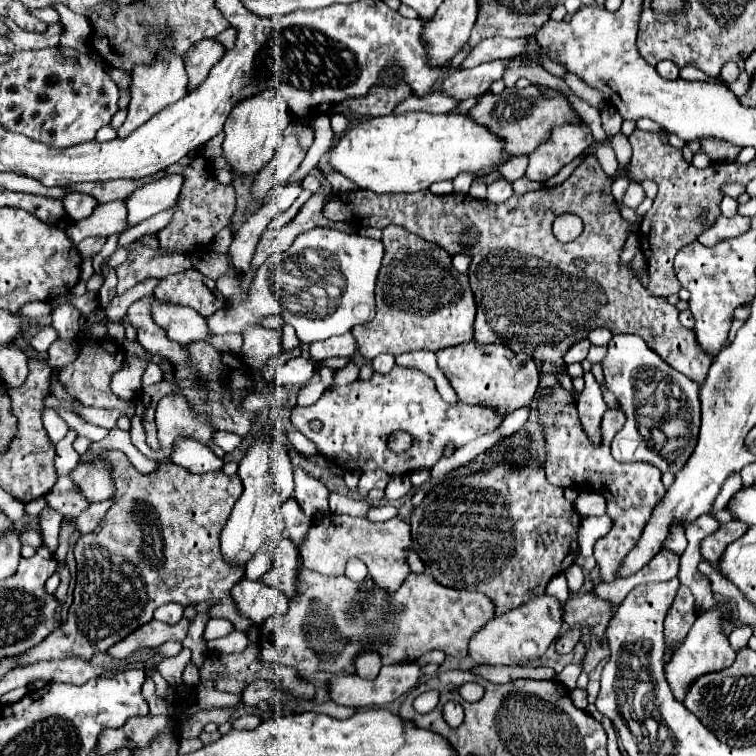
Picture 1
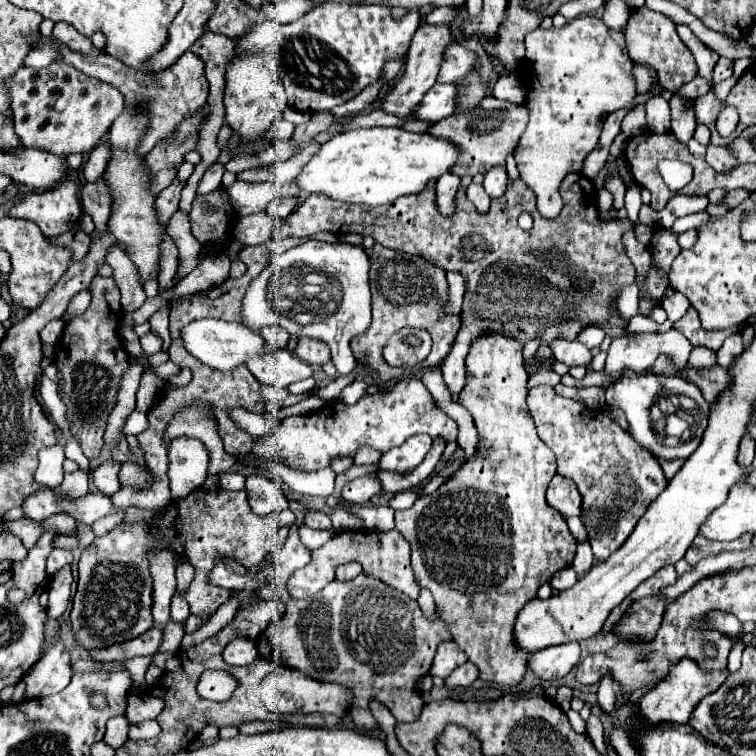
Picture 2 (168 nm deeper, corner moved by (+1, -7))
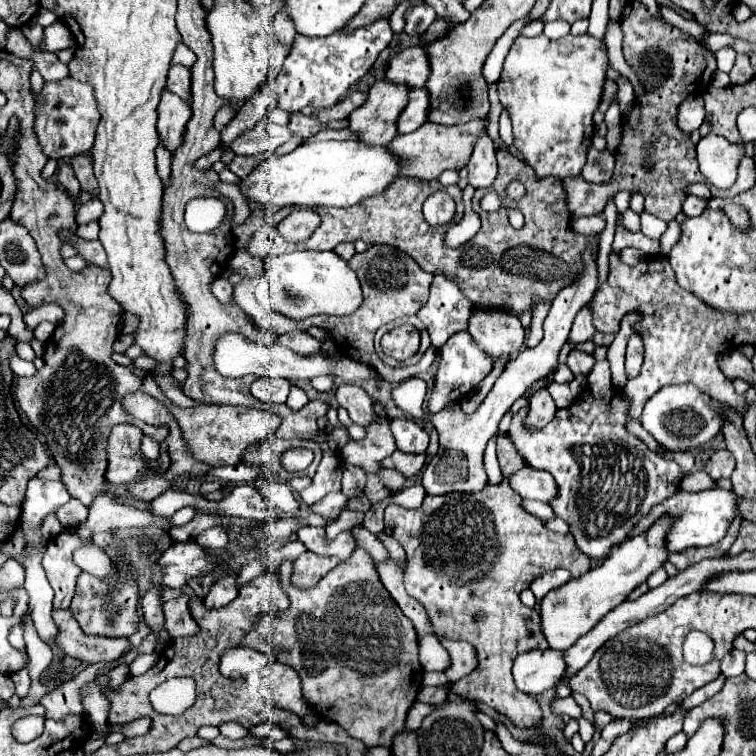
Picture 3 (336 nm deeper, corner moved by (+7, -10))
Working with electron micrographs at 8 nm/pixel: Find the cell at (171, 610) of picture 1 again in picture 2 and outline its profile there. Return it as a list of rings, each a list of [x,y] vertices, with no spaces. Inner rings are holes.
[[[162,550],[162,552],[156,552],[154,556],[150,556],[150,562],[152,562],[150,572],[154,576],[152,616],[154,616],[154,622],[166,624],[166,622],[170,622],[170,602],[176,592],[174,570],[176,570],[178,558],[172,552]]]

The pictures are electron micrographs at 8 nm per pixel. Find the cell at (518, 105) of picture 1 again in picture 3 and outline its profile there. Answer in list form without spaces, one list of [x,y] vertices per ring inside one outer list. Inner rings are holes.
[[[486,119],[478,121],[468,121],[462,125],[446,127],[446,125],[436,125],[436,123],[424,123],[424,127],[418,127],[416,131],[408,135],[396,135],[392,143],[388,145],[388,151],[400,159],[400,175],[402,177],[414,177],[414,179],[436,179],[444,169],[460,169],[466,167],[472,147],[478,139],[478,135],[486,129]]]

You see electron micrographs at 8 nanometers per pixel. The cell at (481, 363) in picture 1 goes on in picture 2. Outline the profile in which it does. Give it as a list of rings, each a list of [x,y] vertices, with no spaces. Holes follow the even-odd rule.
[[[500,334],[478,338],[466,356],[466,386],[458,396],[478,428],[478,454],[464,462],[456,474],[434,494],[420,496],[408,510],[396,510],[396,530],[412,546],[412,570],[420,586],[434,594],[442,618],[450,624],[456,644],[472,660],[482,680],[496,684],[518,684],[526,672],[528,654],[514,644],[512,624],[518,610],[532,598],[544,582],[568,566],[576,554],[576,538],[568,530],[566,518],[546,504],[546,484],[556,474],[556,458],[536,434],[528,412],[528,378],[522,360],[522,342]]]

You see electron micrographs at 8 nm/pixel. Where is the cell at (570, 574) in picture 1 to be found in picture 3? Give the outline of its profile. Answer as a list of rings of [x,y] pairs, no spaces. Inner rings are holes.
[[[556,569],[556,571],[548,571],[548,573],[544,573],[544,575],[540,575],[532,585],[530,585],[530,589],[532,589],[532,593],[534,593],[534,597],[540,601],[548,591],[552,591],[552,589],[556,589],[556,587],[560,587],[560,585],[564,585],[566,581],[570,579],[570,573],[566,571],[566,569]]]

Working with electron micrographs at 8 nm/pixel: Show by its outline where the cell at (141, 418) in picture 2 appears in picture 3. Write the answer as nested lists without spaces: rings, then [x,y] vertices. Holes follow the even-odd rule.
[[[144,437],[142,439],[142,453],[148,457],[148,459],[152,459],[152,461],[158,461],[158,457],[160,457],[160,445],[158,443],[154,443],[150,437]]]

